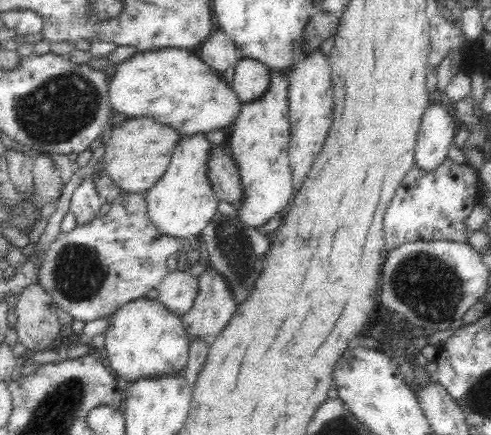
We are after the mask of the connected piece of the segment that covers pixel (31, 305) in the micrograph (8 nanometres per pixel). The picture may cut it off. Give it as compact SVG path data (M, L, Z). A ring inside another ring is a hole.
M34 283L33 285L18 296L18 305L12 318L16 319L17 342L27 350L42 352L50 348L54 349L54 341L56 342L56 339L60 336L61 324L58 321L58 315L56 315L59 308L54 303L54 300L41 290L39 283Z

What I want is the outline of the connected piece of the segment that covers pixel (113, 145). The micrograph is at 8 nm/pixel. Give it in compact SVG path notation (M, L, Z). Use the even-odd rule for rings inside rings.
M152 117L126 118L124 123L111 130L102 159L105 172L114 185L128 194L146 194L164 176L181 134L171 126L157 122Z

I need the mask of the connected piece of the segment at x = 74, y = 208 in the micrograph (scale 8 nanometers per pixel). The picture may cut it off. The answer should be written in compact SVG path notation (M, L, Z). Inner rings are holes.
M91 176L82 180L80 186L76 188L69 211L74 213L78 225L86 225L99 218L102 204L104 202L100 199L95 181Z

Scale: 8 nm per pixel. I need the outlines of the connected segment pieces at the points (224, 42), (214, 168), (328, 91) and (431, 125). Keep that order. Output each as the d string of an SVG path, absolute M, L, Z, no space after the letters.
M217 30L202 43L199 59L214 74L222 76L225 70L234 67L238 61L234 55L234 46L235 42L226 33Z
M215 146L212 150L208 179L220 202L232 204L235 208L244 202L244 189L242 189L238 166L228 154L224 154L220 146Z
M319 49L308 53L289 70L289 123L291 138L289 160L293 175L294 192L301 190L304 180L324 147L333 114L333 90L329 58Z
M430 101L417 134L414 162L419 172L432 174L448 158L454 138L454 120L444 104Z

